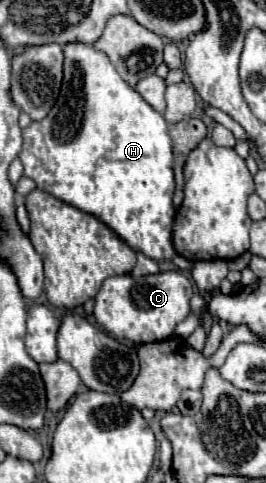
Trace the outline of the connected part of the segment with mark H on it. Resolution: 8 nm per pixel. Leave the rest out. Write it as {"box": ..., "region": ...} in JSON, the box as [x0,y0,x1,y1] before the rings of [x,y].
{"box":[19,42,175,260],"region":[[[71,42],[63,46],[63,54],[63,84],[55,106],[43,120],[31,122],[31,126],[23,130],[23,148],[19,158],[25,176],[35,180],[39,190],[43,188],[51,196],[107,222],[107,226],[111,226],[133,250],[155,260],[173,258],[171,226],[175,216],[175,180],[171,138],[163,114],[153,110],[141,94],[117,74],[107,54],[93,48],[93,44]]]}

